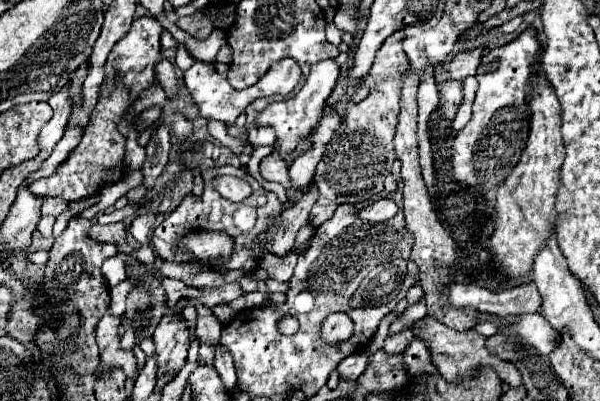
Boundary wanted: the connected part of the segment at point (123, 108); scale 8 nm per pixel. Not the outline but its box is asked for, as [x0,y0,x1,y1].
[28,16,162,202]

